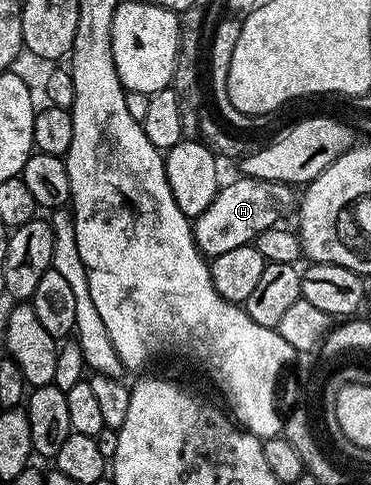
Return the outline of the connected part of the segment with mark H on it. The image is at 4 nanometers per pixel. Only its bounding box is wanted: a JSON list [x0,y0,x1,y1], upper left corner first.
[193,175,297,259]

